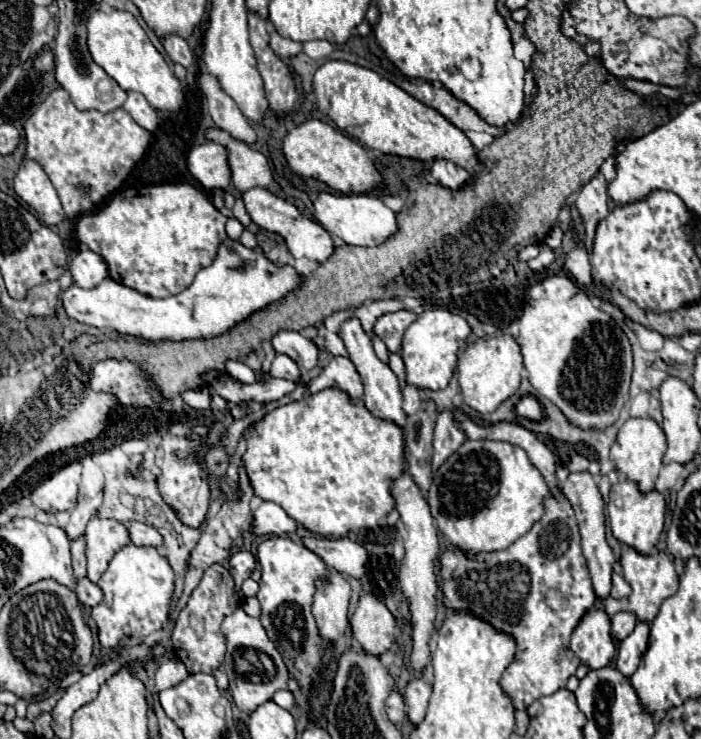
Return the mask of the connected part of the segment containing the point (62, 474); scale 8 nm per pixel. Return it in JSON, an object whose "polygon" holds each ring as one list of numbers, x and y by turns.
{"polygon":[[71,463,69,467,57,471,51,479,41,483,31,493,31,501,47,513,67,511,67,509,75,507,75,503,77,503,79,479,81,479,81,465]]}

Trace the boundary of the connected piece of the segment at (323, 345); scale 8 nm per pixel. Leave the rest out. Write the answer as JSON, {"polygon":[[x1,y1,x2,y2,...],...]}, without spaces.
{"polygon":[[317,325,317,337,311,339,315,343,317,349,323,349,331,355,347,355,345,347,343,347,343,341,339,339,337,333,331,333,325,329,325,325]]}

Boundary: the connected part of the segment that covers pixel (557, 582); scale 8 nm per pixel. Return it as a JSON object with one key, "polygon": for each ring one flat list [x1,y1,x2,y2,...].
{"polygon":[[557,489,557,493,545,497,543,505,543,517,507,549,475,557,447,549,439,557,445,605,473,611,499,631,509,631,515,637,515,659,501,677,515,709,527,709,535,699,567,685,567,679,579,667,579,659,567,649,571,633,597,603,569,501]]}

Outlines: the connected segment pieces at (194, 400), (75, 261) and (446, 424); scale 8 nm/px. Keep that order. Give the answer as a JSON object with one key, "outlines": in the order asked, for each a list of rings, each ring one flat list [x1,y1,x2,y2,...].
{"outlines":[[[207,387,189,389,189,391,185,391,181,397,183,397,183,401,185,401,189,407,193,407,193,409,203,409,203,411,209,411,211,395,209,395,209,389,207,389]],[[83,249,71,259,69,271,79,287,91,289,107,277,107,263,101,255,93,253,89,249]],[[451,409,439,411,433,435,433,469,437,469,449,455,453,455,453,451,457,451,465,439,467,435,455,423,455,413]]]}

